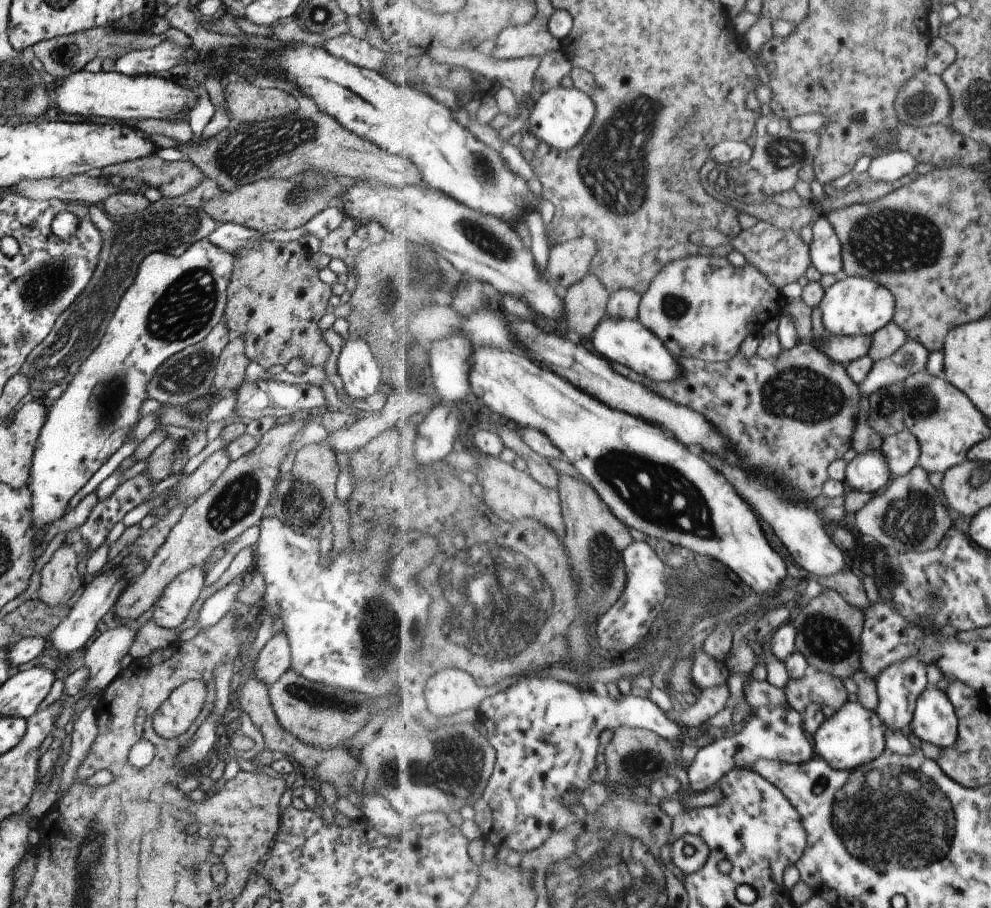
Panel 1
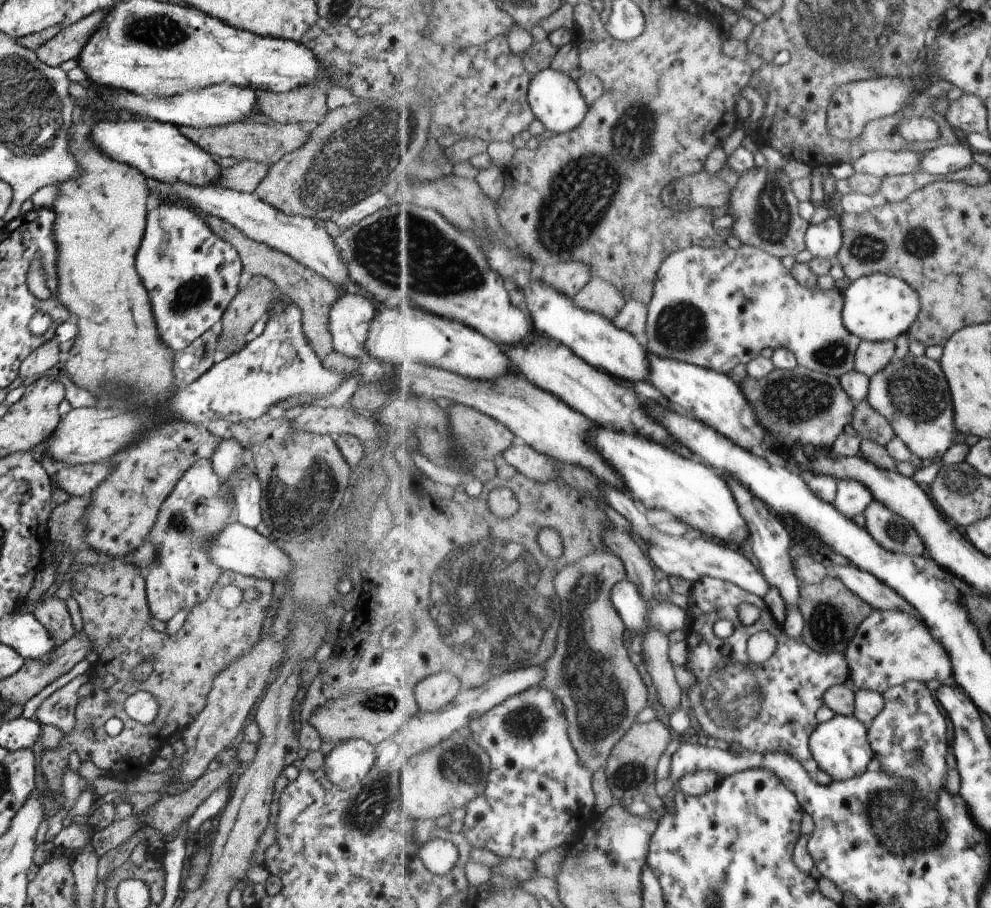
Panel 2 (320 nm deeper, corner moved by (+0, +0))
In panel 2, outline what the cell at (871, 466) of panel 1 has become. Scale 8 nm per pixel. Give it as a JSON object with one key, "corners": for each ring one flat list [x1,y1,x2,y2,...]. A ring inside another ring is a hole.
{"corners":[[840,480,834,503,848,518,856,518,865,514,874,501,872,491,863,482]]}

